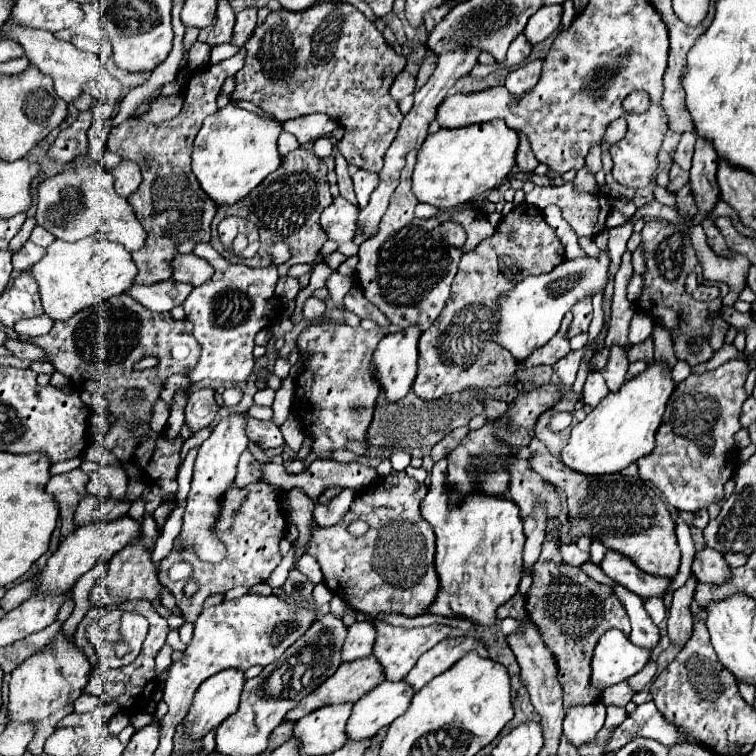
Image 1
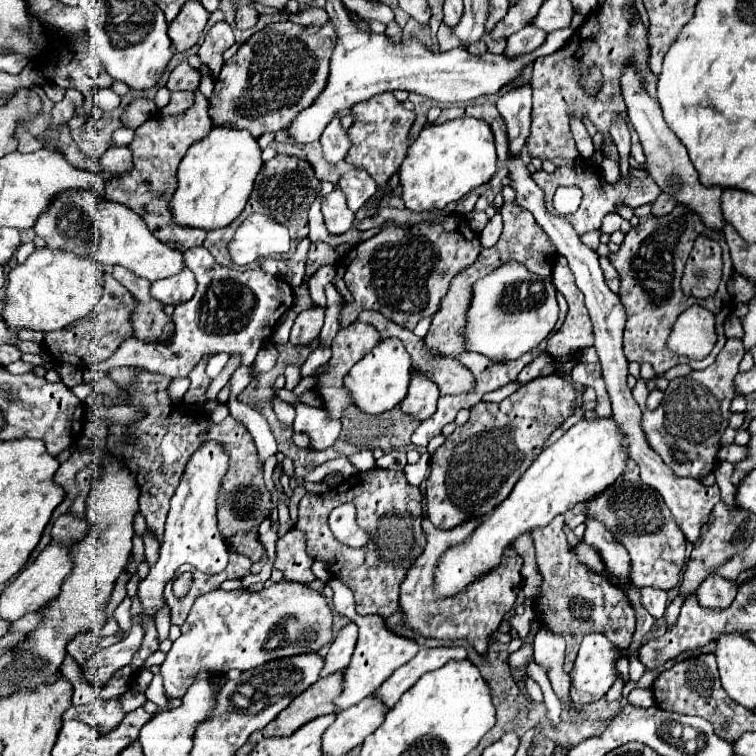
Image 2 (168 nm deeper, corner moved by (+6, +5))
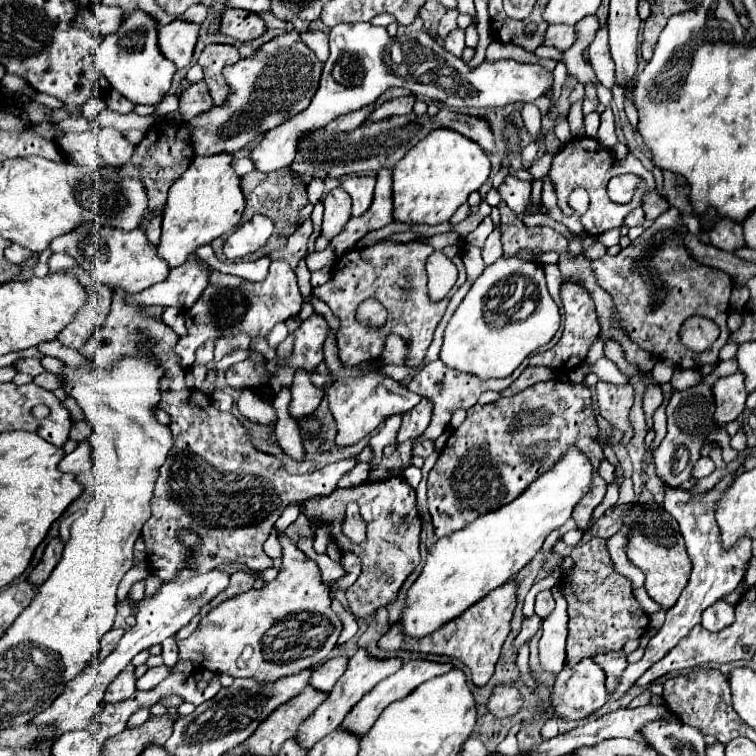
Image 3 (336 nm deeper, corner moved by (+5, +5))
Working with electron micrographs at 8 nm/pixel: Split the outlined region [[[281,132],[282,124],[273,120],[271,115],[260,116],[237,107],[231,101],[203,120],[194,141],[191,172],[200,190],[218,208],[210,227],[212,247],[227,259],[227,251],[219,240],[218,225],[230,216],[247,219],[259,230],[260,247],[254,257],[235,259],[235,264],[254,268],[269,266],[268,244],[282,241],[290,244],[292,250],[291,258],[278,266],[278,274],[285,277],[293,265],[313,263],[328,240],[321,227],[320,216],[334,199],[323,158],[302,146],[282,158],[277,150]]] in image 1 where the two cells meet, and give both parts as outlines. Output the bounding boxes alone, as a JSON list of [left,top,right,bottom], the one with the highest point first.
[[191,101,282,208],[210,149,334,277]]

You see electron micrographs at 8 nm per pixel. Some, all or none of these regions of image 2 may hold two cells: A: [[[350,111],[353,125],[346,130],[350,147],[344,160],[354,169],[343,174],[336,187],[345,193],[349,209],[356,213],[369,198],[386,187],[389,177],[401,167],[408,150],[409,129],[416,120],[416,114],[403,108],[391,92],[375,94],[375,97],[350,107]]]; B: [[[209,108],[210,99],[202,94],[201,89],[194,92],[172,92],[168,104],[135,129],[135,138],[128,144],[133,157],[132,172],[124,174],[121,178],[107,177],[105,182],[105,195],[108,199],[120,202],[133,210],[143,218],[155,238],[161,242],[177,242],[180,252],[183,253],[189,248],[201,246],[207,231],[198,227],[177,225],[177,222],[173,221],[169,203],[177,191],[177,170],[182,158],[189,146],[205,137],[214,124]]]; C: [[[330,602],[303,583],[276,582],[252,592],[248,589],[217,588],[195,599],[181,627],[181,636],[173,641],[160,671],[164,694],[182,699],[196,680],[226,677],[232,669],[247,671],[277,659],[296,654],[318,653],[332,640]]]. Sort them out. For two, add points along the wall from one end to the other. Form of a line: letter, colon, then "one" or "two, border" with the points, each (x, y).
A: two, border (354, 168), (362, 168), (376, 182), (379, 191)
B: two, border (194, 92), (192, 103), (183, 112), (175, 114), (157, 113)
C: one

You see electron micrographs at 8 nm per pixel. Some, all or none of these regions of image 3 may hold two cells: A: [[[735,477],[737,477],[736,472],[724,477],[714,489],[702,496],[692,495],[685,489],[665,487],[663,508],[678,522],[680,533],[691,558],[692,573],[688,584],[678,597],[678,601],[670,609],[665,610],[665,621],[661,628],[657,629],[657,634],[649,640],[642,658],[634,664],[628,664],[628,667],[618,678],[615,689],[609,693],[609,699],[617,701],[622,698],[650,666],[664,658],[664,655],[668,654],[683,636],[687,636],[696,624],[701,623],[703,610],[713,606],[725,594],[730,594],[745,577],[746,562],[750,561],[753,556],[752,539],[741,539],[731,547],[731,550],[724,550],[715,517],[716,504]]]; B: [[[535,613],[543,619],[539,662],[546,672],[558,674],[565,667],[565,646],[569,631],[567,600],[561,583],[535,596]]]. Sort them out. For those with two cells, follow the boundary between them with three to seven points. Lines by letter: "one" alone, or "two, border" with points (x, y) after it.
A: one
B: two, border (551, 589), (550, 593), (554, 607), (543, 619)

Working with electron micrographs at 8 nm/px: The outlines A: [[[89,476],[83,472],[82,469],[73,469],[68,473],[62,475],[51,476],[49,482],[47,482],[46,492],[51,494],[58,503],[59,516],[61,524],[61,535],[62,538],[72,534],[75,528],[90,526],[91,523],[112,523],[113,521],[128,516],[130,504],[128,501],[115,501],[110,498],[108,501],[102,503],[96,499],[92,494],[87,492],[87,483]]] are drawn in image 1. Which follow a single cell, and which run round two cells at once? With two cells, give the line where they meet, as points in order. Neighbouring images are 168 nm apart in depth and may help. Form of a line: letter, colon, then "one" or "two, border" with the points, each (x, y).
A: two, border (88, 494), (78, 503), (74, 510), (73, 524), (76, 527)

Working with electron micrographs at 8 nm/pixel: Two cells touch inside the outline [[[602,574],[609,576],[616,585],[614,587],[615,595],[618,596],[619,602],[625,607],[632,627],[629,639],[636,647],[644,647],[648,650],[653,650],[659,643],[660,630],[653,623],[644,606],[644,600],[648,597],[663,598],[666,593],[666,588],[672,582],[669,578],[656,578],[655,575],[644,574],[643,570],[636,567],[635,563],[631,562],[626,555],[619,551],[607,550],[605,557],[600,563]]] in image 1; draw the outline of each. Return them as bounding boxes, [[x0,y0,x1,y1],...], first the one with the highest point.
[[600,549,672,600],[614,584,660,650]]

